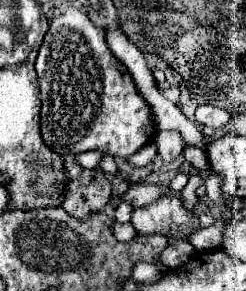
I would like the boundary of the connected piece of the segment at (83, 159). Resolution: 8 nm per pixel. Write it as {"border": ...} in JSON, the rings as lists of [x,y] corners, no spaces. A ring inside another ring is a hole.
{"border":[[[88,151],[88,153],[82,153],[82,155],[78,155],[78,163],[84,167],[84,169],[94,169],[94,167],[98,167],[98,163],[100,163],[100,153],[98,151]]]}

